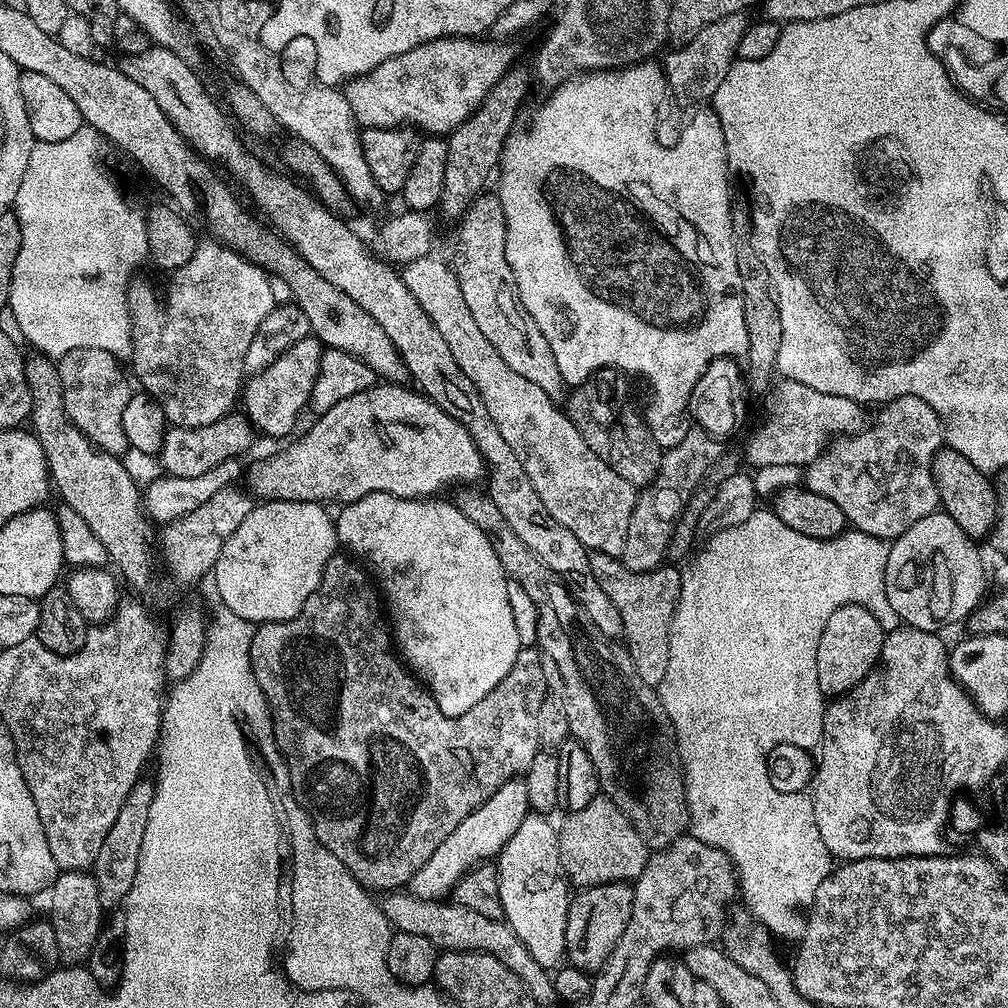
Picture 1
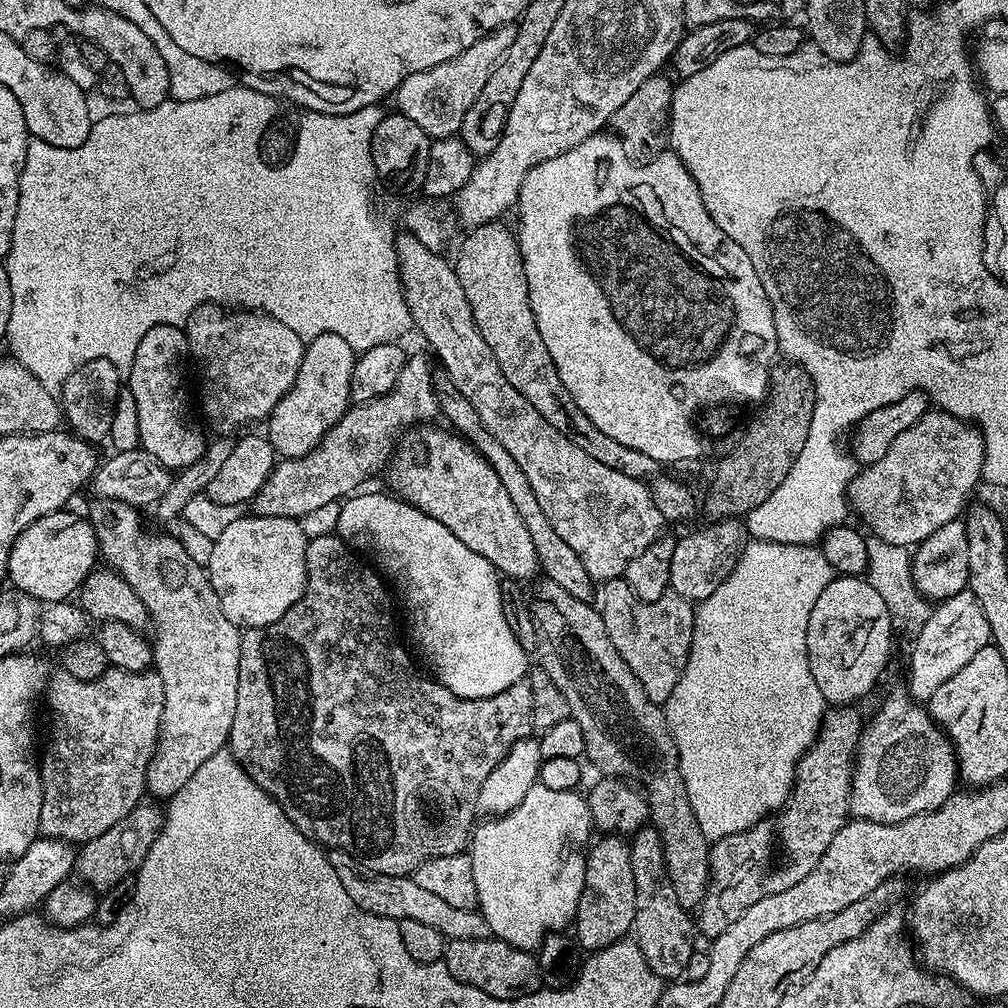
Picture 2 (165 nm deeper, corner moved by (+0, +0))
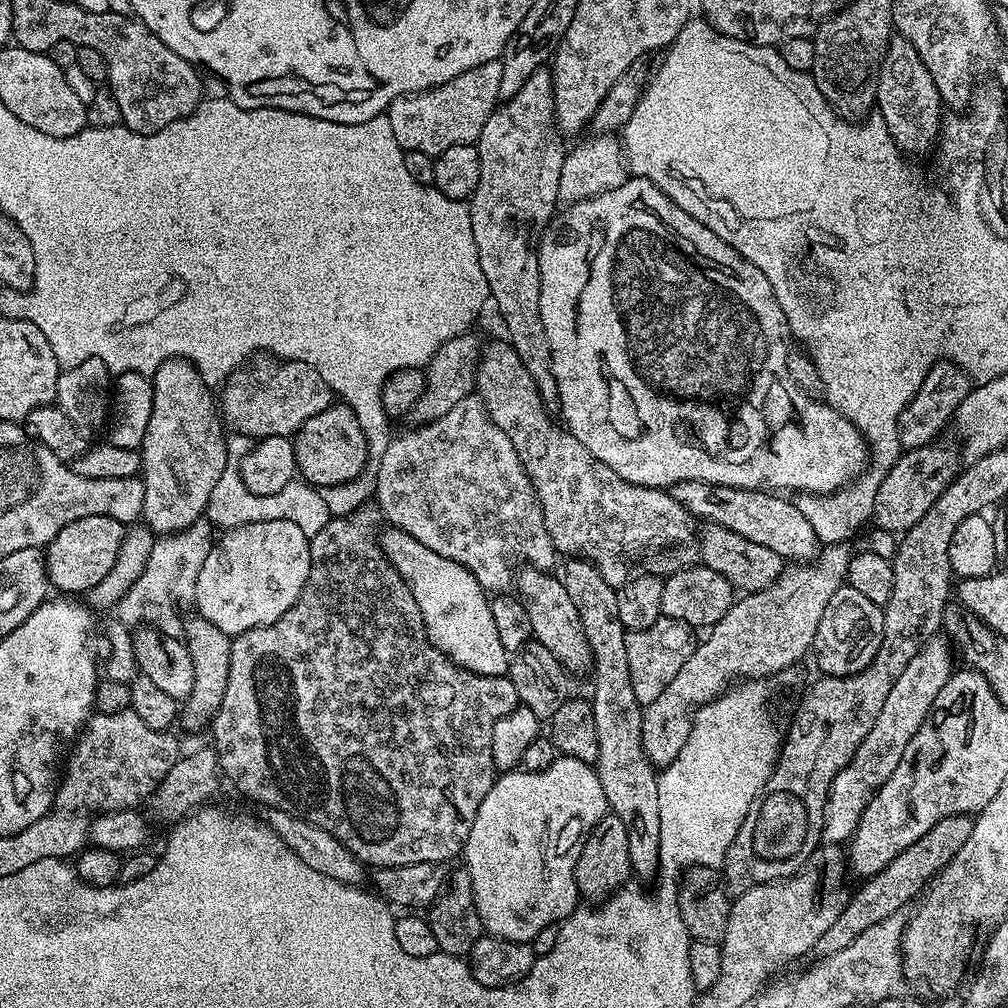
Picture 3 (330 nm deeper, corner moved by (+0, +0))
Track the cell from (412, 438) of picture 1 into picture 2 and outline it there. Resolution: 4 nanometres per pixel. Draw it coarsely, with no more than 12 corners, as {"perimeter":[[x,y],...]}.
{"perimeter":[[413,426],[389,489],[501,577],[536,551],[492,463],[447,427]]}

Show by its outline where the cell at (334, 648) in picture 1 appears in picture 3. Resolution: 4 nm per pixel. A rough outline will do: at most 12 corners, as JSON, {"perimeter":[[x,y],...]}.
{"perimeter":[[380,509],[232,640],[244,795],[378,868],[459,857],[520,704],[424,631]]}

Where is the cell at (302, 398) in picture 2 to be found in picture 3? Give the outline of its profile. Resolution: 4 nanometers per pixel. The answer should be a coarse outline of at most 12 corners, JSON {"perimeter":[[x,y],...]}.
{"perimeter":[[333,402],[296,432],[297,473],[317,488],[357,478],[356,410]]}

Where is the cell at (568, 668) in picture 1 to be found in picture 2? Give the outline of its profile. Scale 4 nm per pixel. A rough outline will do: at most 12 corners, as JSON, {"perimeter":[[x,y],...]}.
{"perimeter":[[551,582],[535,655],[584,756],[642,789],[678,902],[699,909],[709,837],[663,707],[604,619]]}

